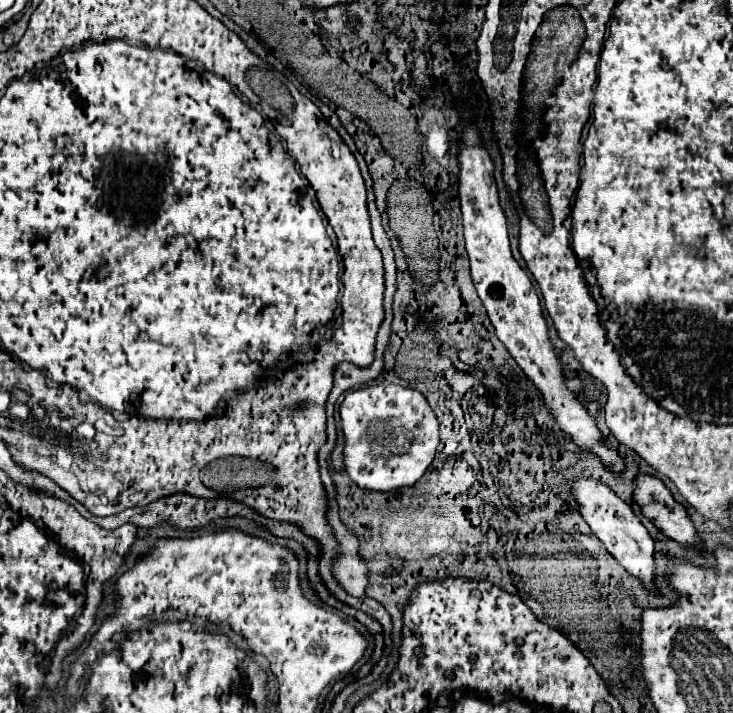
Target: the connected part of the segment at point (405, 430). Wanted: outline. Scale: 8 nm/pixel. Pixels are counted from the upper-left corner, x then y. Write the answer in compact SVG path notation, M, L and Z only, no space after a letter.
M375 383L349 391L341 403L345 433L345 471L363 489L393 491L415 485L431 465L439 447L439 423L427 399L417 391L391 383Z

